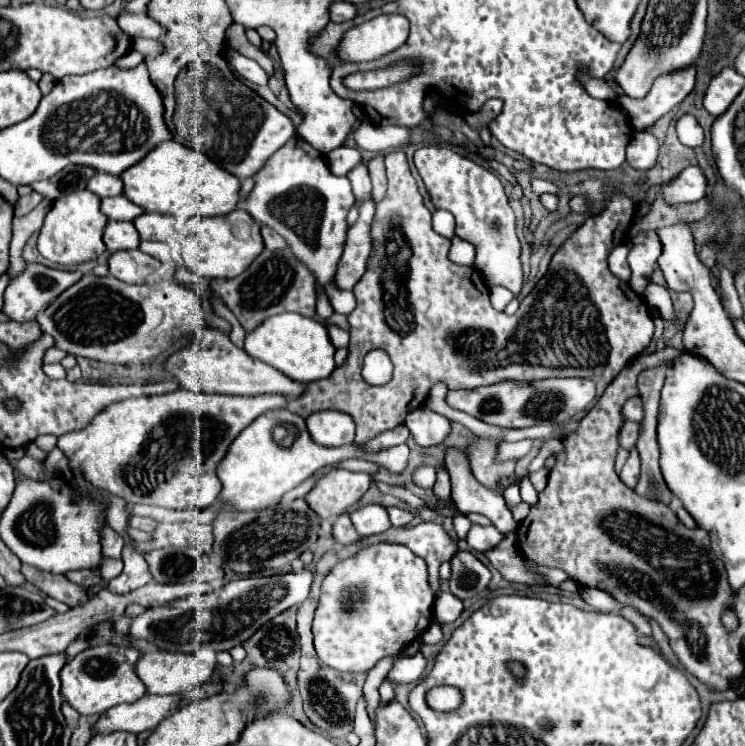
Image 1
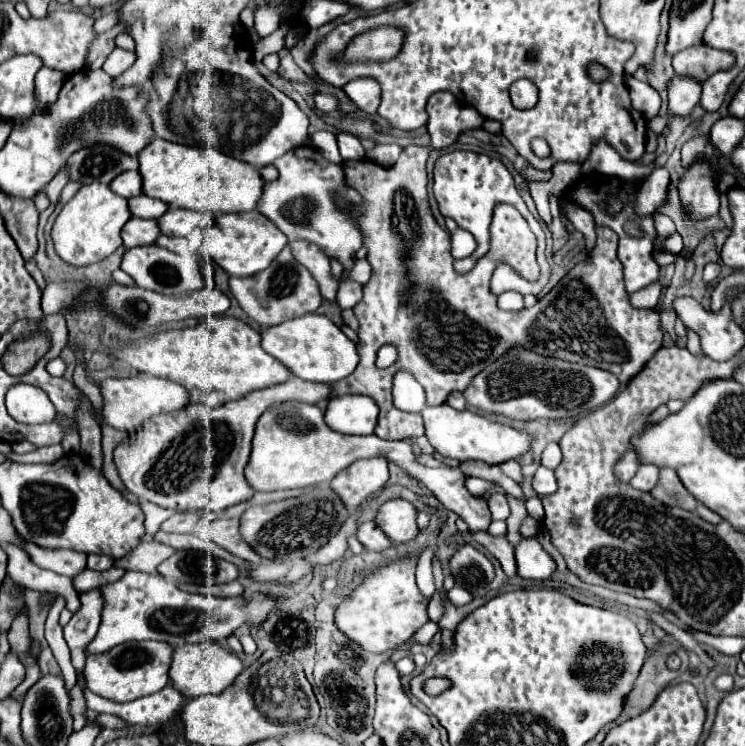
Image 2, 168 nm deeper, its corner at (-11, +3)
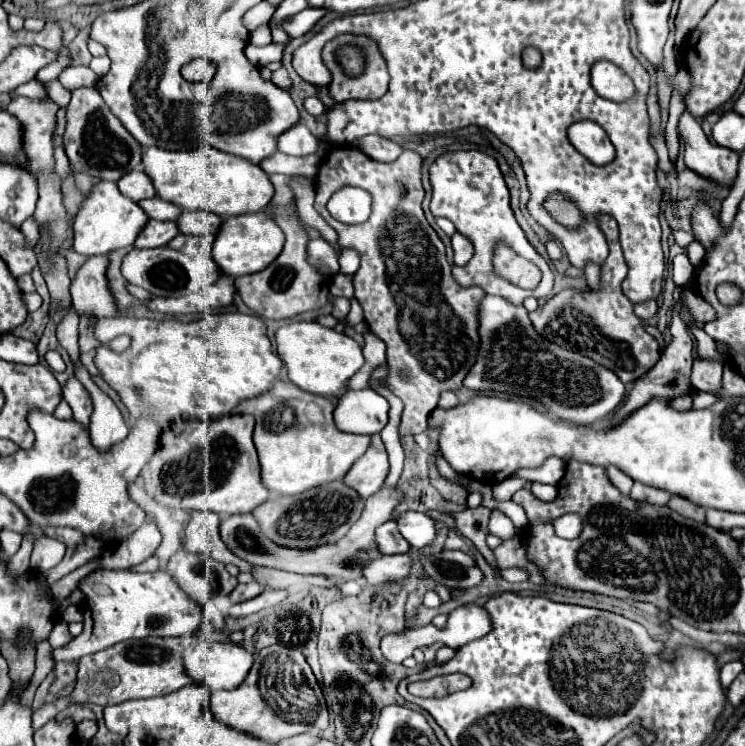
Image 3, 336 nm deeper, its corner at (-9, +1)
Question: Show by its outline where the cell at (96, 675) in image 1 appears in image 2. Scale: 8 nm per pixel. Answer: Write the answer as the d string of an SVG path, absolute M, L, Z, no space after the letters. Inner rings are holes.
M143 641L143 643L121 643L113 649L97 655L87 655L85 663L85 679L87 689L99 697L111 699L115 703L129 703L139 697L153 695L161 691L169 683L169 661L173 647L159 641Z

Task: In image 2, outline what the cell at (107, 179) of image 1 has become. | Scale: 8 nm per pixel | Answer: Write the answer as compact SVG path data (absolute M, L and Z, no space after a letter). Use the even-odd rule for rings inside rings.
M125 171L123 175L117 175L111 181L111 189L117 195L125 197L125 199L141 195L143 191L141 191L141 175L139 175L139 171Z

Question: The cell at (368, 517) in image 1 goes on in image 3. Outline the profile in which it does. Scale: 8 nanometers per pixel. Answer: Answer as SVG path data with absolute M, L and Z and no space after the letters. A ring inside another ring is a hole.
M409 511L409 513L401 515L397 519L397 523L399 523L401 535L411 543L413 549L423 549L437 537L435 521L431 517L427 517L425 513Z

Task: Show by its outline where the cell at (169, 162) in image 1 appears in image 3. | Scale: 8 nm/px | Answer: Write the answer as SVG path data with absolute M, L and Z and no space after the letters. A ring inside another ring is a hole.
M210 145L177 151L149 147L143 153L143 169L153 179L161 199L167 199L169 203L175 203L187 211L205 209L221 217L233 217L263 211L273 199L269 175L259 165L243 157L223 153Z

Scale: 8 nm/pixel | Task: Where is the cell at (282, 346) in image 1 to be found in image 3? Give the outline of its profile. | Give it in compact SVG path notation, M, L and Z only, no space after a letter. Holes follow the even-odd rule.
M301 321L285 325L277 331L277 351L279 357L287 365L287 377L299 385L301 389L323 395L323 397L335 397L341 399L347 391L347 381L363 367L363 351L357 341L347 337L345 333L337 333L335 329L323 327L315 321Z

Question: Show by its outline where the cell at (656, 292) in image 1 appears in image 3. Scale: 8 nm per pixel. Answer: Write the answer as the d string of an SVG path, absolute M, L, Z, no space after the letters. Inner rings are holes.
M695 357L693 373L691 373L691 385L699 391L719 391L721 387L721 373L723 365L717 361L705 361Z

